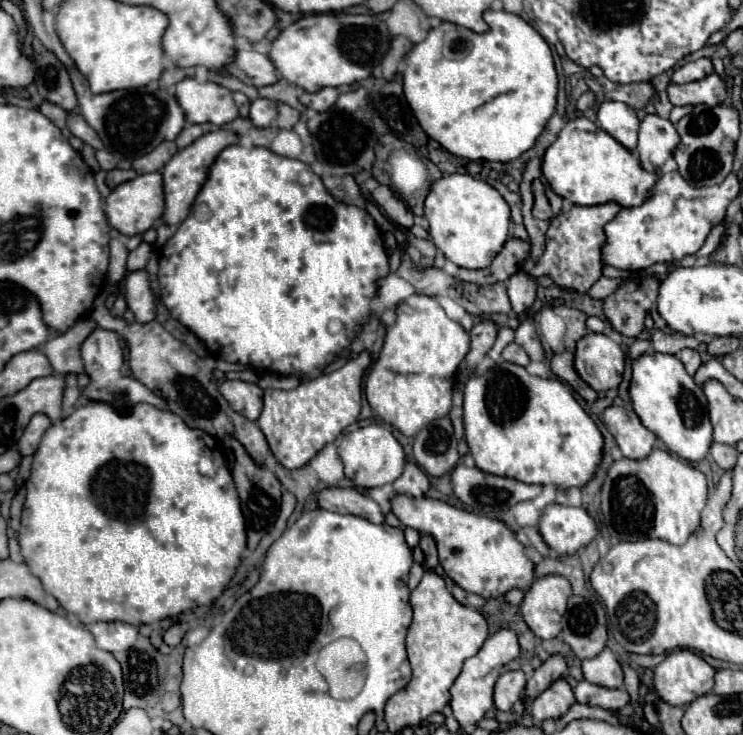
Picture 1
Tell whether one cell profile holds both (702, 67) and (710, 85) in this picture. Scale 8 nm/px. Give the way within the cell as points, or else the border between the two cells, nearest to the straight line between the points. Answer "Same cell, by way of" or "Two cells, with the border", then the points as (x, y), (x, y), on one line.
Two cells, with the border (670, 83), (690, 84), (691, 82), (695, 82), (695, 80), (702, 80), (703, 78), (705, 78), (705, 76), (710, 76), (714, 73)

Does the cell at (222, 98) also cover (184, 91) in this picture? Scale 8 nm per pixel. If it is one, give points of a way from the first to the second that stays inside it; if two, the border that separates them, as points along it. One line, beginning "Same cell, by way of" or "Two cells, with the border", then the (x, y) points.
Same cell, by way of (202, 101)

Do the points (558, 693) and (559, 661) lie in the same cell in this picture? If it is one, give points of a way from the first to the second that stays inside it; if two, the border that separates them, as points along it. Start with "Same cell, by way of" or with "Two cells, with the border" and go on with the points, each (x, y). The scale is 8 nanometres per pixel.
Two cells, with the border (530, 704), (535, 698), (546, 692), (547, 688), (551, 687), (551, 684), (554, 684), (561, 678), (565, 678)

